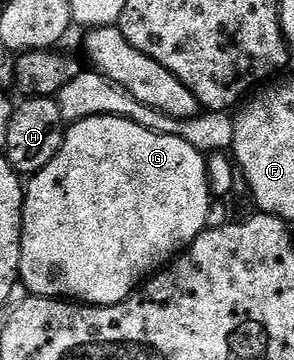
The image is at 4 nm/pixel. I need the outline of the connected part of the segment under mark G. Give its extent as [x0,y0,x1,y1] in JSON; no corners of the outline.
[19,114,214,306]

